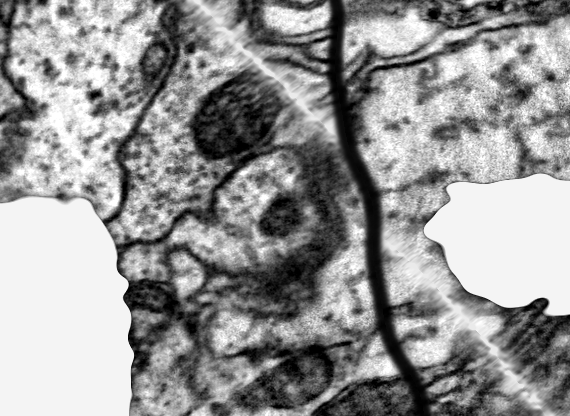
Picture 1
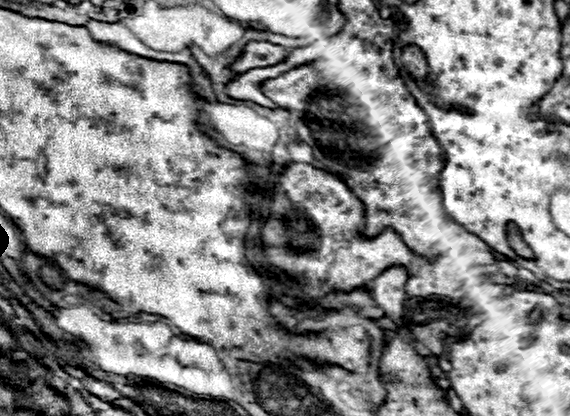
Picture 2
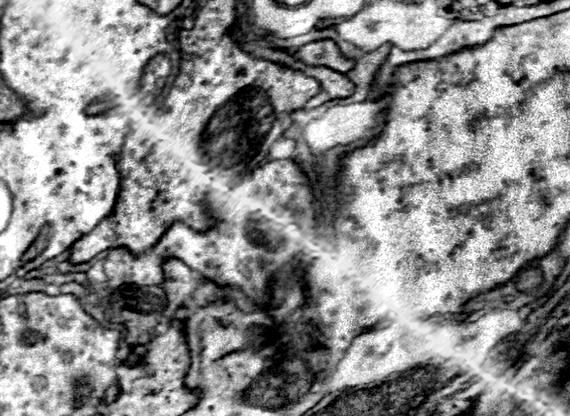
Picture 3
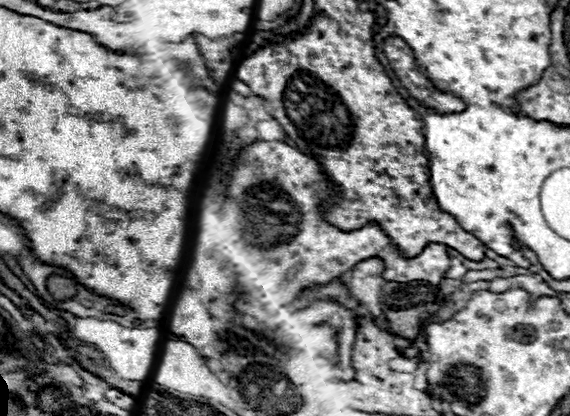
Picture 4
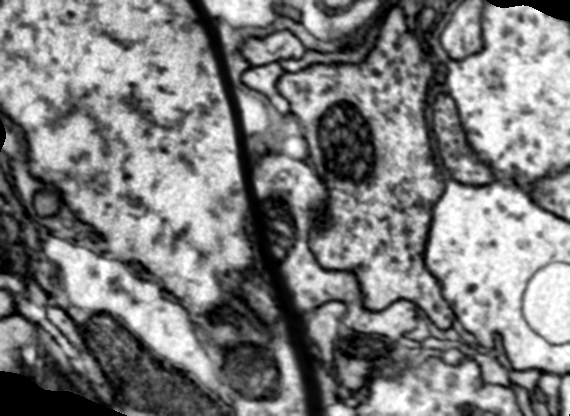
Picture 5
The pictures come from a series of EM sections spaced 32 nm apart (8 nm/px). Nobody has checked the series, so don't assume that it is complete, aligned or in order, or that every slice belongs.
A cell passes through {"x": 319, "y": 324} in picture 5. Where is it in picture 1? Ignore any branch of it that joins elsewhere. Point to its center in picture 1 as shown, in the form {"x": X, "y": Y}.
{"x": 186, "y": 275}

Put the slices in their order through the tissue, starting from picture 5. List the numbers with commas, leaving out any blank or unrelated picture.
5, 4, 3, 2, 1

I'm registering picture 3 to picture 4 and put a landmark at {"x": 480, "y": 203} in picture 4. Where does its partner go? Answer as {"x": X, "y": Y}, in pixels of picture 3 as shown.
{"x": 71, "y": 206}

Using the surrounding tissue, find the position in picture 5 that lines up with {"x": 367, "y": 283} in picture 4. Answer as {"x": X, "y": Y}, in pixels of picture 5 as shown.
{"x": 329, "y": 325}

